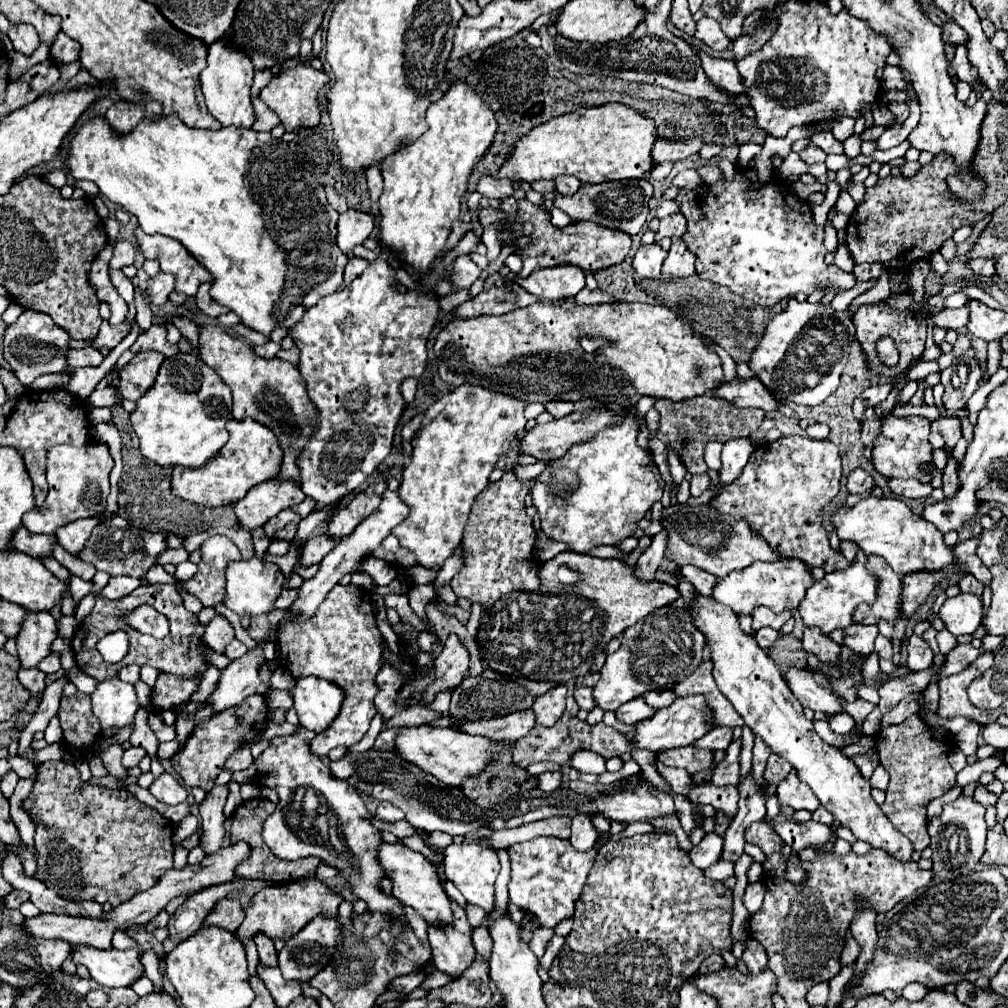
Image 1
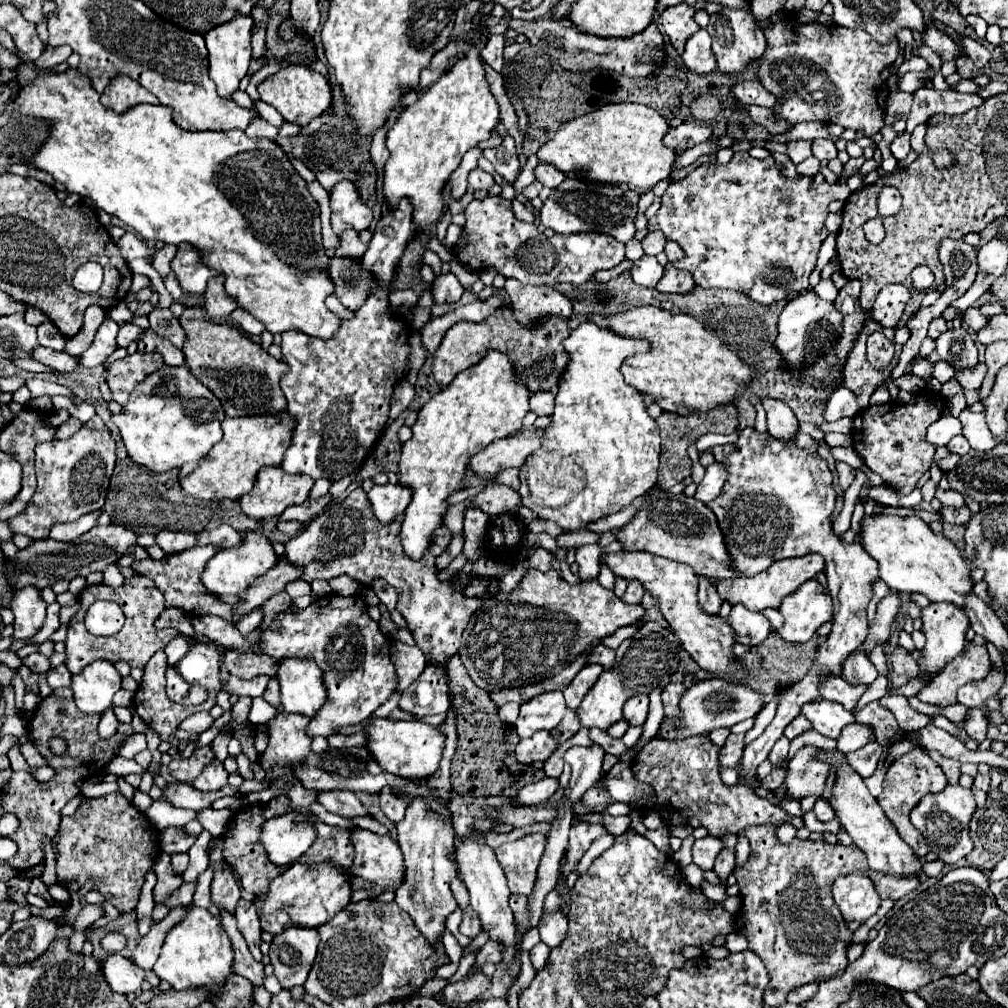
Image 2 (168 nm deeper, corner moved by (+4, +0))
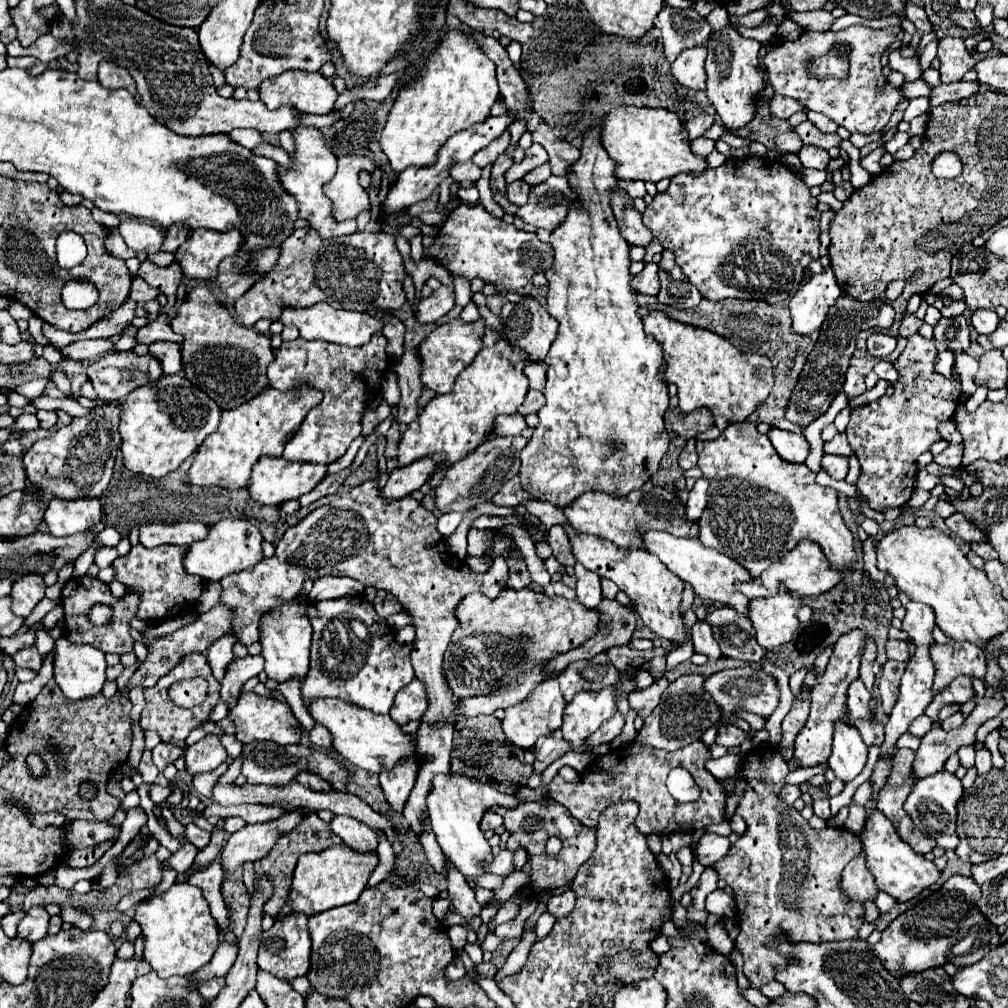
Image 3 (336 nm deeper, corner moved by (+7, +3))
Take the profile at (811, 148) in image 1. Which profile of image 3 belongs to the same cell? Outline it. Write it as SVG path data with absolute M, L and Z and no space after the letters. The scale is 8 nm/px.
M791 132L791 134L779 134L779 136L775 138L775 146L777 146L781 152L785 152L785 154L797 154L797 152L801 150L803 142L801 142L801 138L799 138L795 132Z

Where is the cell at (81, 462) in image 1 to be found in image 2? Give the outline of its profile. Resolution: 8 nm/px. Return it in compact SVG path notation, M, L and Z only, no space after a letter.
M98 415L84 423L84 427L68 441L40 443L36 447L38 489L26 511L8 521L10 529L32 539L44 539L50 535L54 523L76 521L86 513L102 509L108 493L108 481L114 471L114 459L114 441Z

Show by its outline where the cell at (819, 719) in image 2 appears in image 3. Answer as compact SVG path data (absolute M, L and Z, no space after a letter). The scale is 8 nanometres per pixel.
M839 722L835 726L835 740L833 740L833 752L829 756L829 768L841 782L847 784L861 774L865 762L867 762L867 746L863 744L861 736L857 734L855 728L849 728L847 724Z

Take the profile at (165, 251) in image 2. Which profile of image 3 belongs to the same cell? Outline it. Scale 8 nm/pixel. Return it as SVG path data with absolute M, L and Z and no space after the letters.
M169 226L165 230L163 250L165 252L175 252L189 238L189 234L191 234L191 230L185 230L185 226Z

